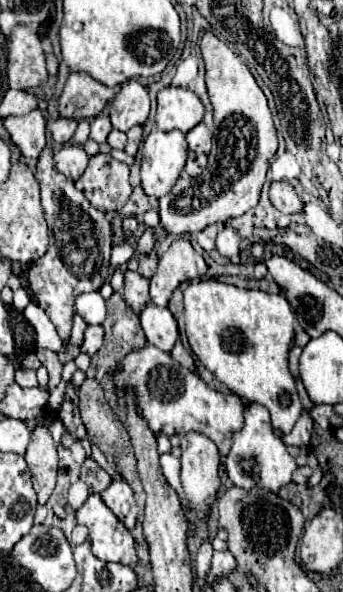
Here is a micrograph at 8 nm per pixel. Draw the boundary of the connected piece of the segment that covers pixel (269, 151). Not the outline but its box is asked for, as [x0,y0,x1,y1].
[158,32,278,234]

